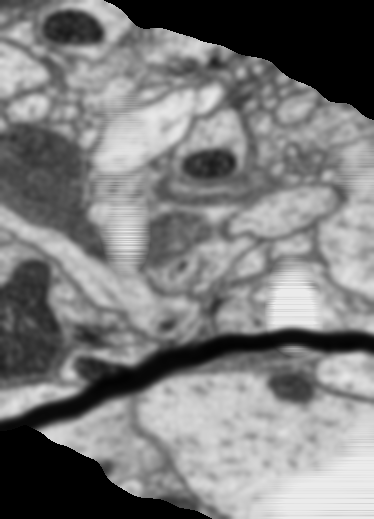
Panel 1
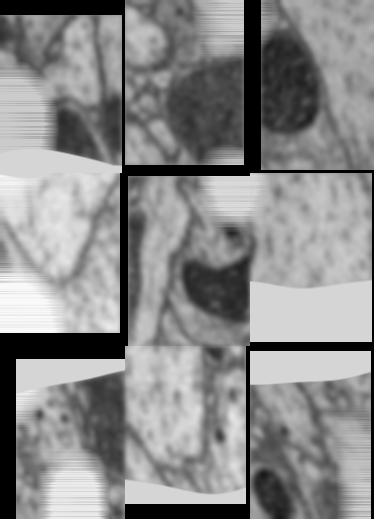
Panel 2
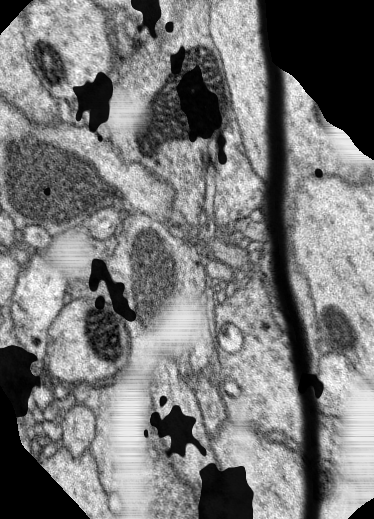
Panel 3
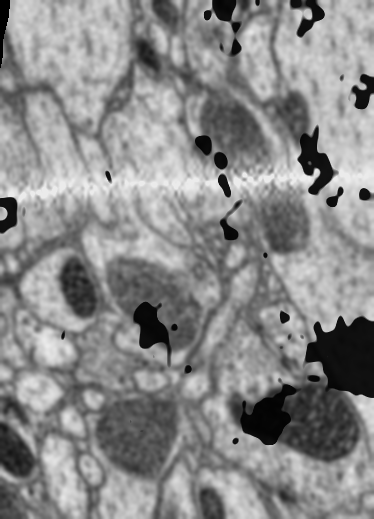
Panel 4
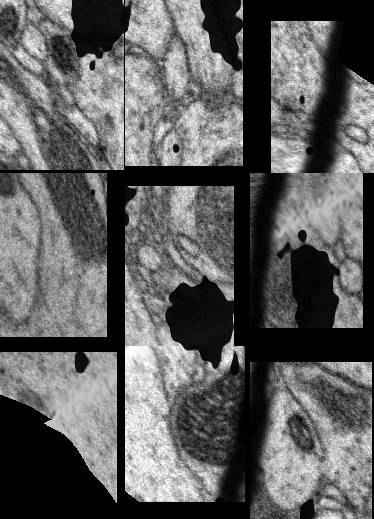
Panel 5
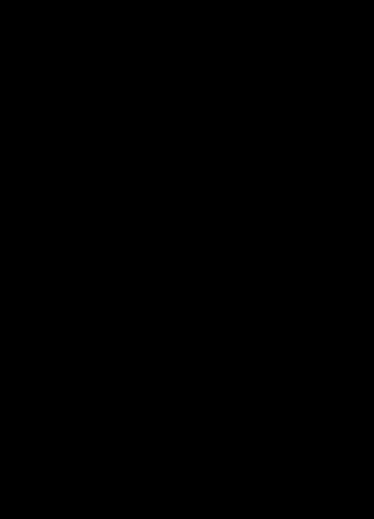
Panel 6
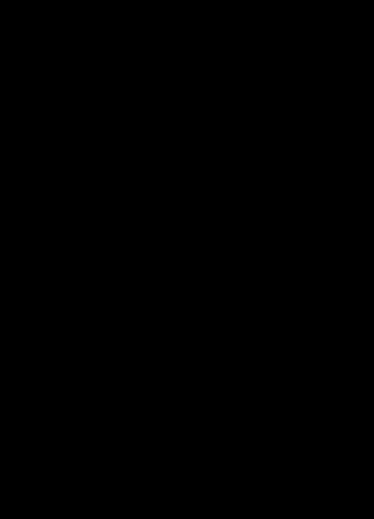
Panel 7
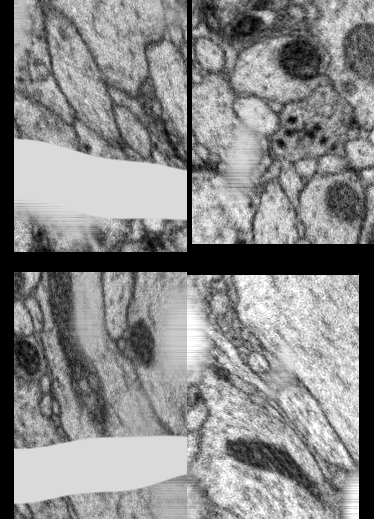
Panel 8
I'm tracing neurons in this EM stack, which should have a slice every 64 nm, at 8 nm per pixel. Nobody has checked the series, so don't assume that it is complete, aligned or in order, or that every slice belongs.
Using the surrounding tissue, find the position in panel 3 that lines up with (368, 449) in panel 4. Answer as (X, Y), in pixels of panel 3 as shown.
(213, 31)

